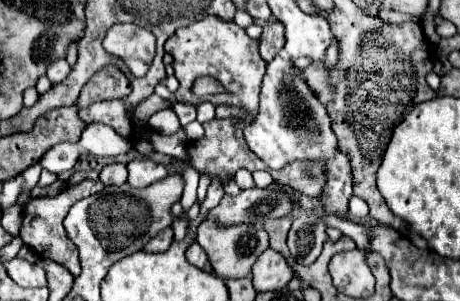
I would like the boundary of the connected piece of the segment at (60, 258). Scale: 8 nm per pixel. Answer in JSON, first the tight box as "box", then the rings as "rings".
{"box":[22,181,102,277],"rings":[[[84,181],[76,187],[66,187],[60,195],[52,197],[52,199],[32,199],[26,207],[24,207],[24,223],[22,223],[22,239],[26,239],[26,245],[36,251],[40,257],[46,257],[50,261],[56,261],[60,265],[64,265],[74,277],[80,275],[80,261],[78,261],[78,249],[76,245],[68,239],[66,231],[64,231],[64,217],[68,213],[68,209],[84,199],[84,197],[90,197],[92,193],[100,193],[102,191],[102,183],[100,181]]]}

